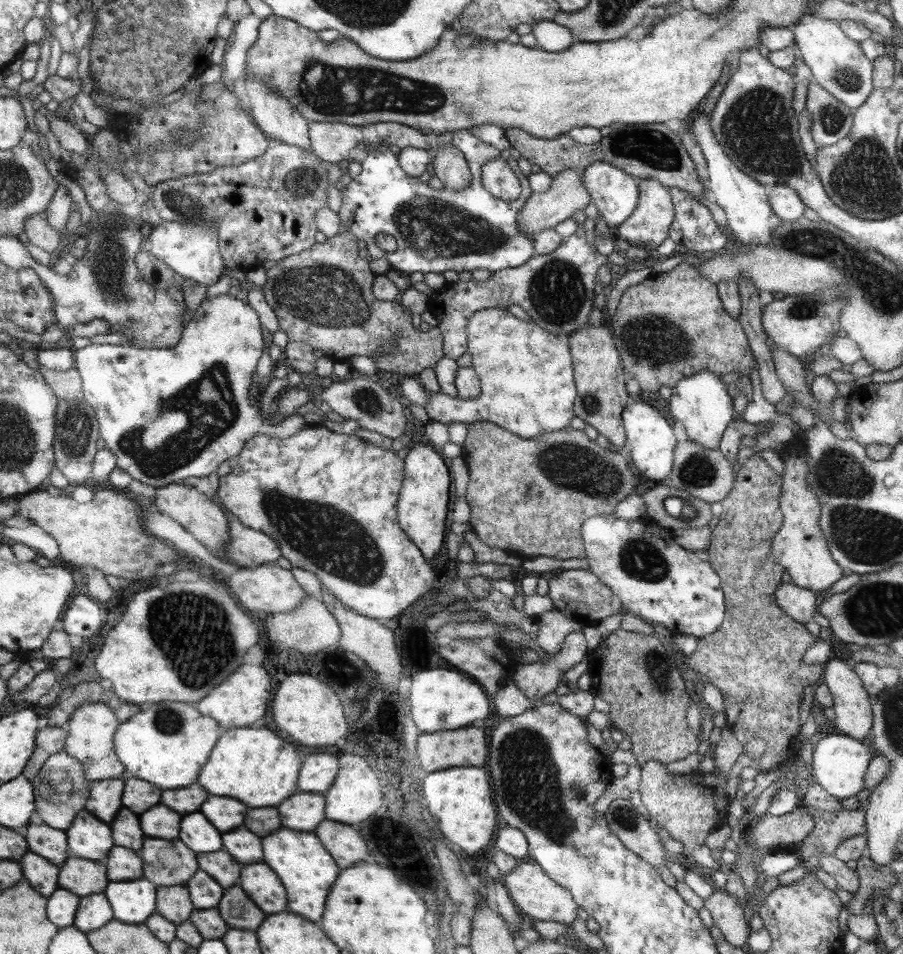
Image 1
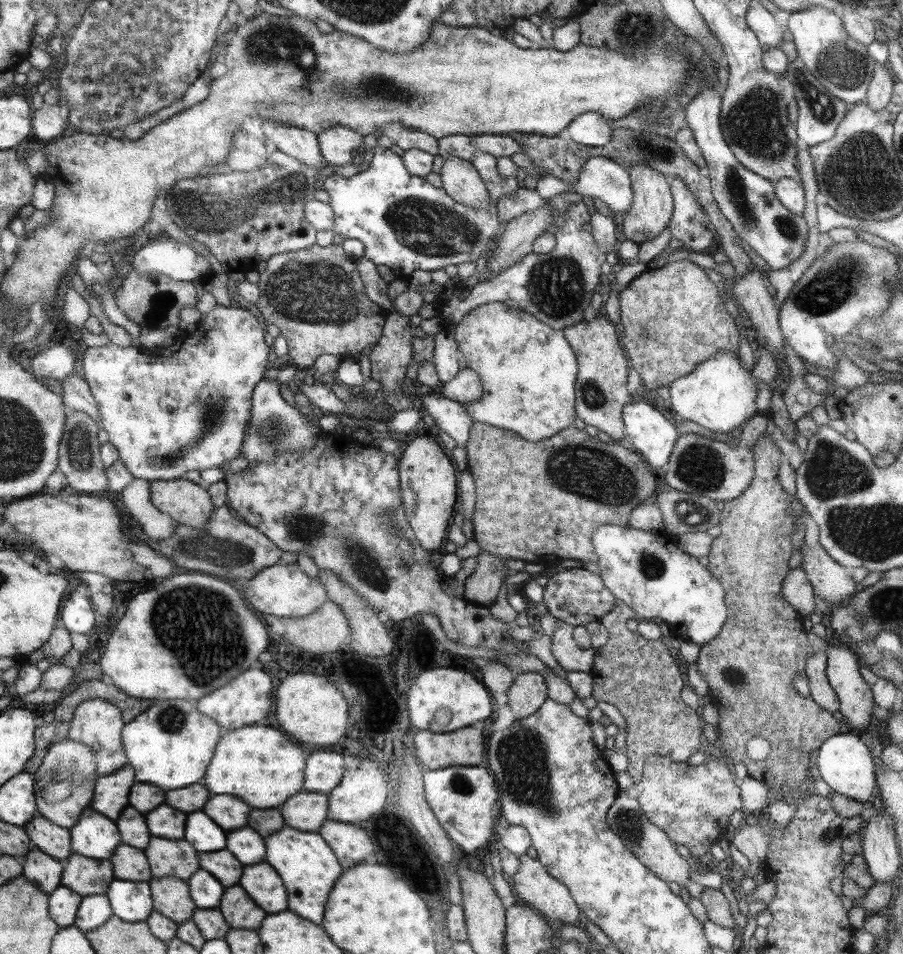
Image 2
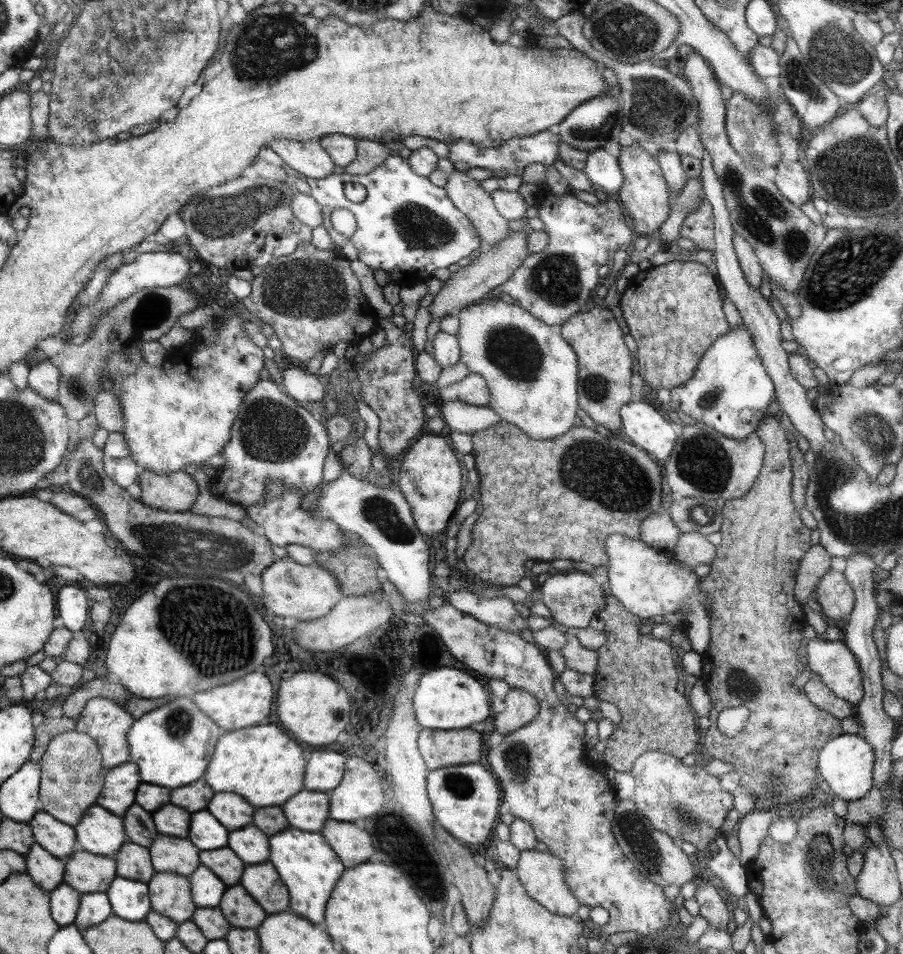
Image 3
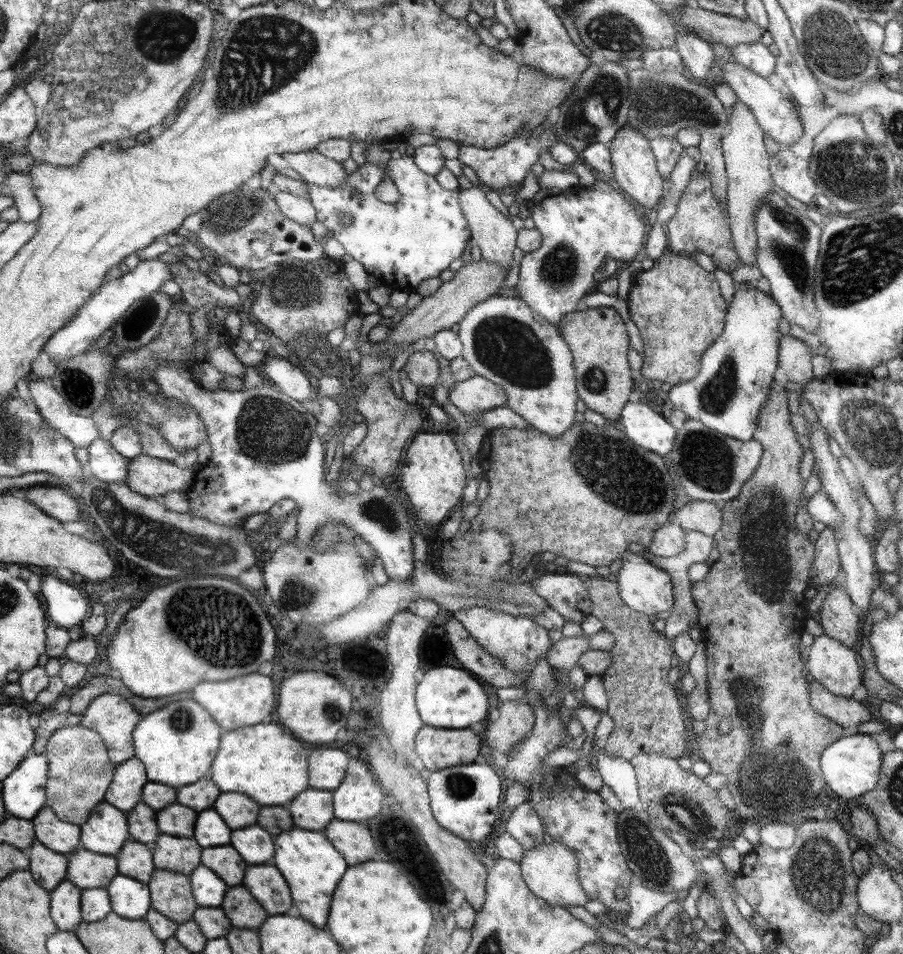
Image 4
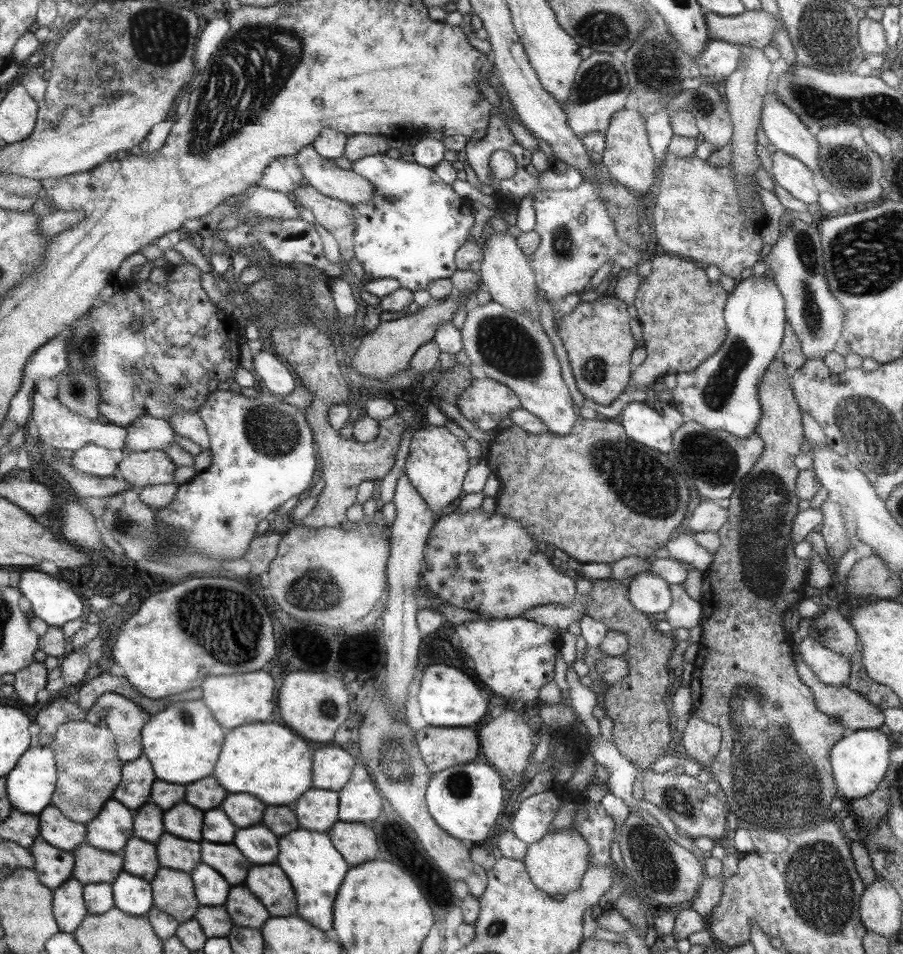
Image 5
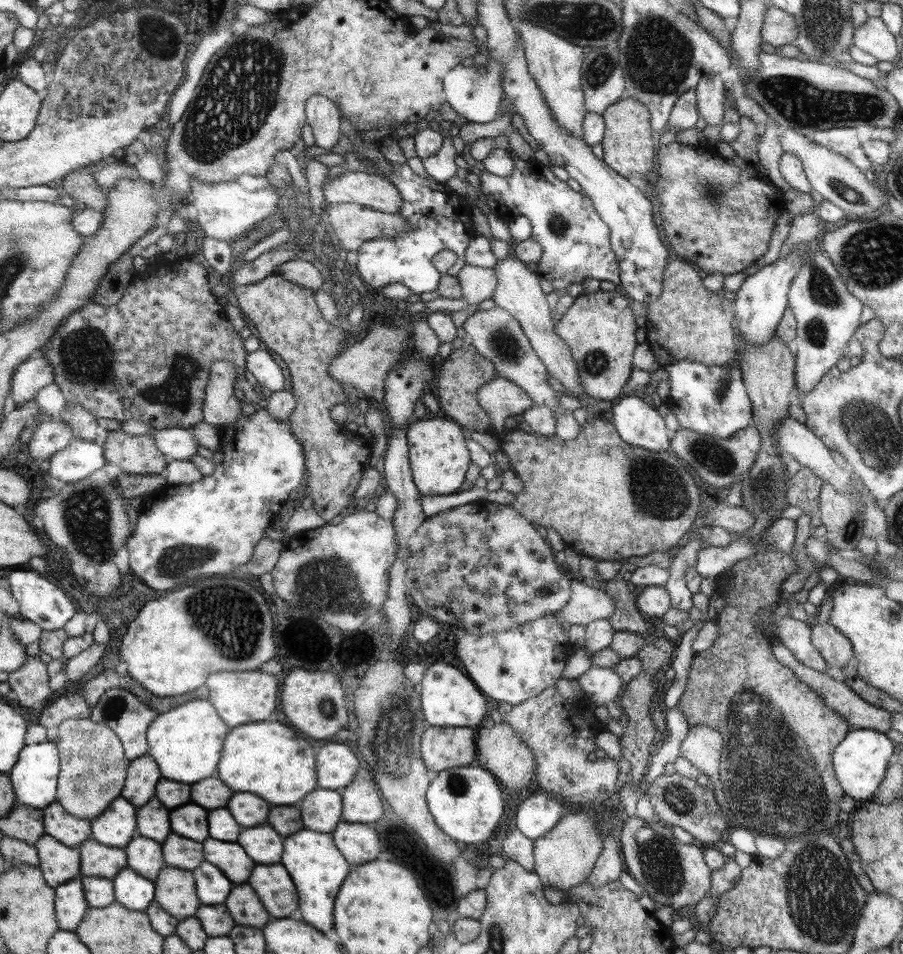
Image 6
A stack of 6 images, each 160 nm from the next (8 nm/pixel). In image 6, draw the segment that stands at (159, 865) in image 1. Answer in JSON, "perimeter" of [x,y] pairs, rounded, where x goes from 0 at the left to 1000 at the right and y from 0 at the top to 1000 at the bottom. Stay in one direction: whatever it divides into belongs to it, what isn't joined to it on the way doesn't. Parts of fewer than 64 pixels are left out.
{"perimeter":[[[196,874],[185,876],[185,881],[178,885],[178,893],[182,896],[182,906],[192,910],[213,913],[226,903],[223,899],[225,887]]]}

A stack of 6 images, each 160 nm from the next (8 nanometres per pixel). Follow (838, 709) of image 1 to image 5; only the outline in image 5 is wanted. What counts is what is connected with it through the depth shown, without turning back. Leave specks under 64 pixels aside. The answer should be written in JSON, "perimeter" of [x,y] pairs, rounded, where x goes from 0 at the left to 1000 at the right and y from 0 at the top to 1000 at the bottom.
{"perimeter":[[[896,668],[887,669],[882,679],[887,692],[909,715],[922,719],[935,719],[941,705],[940,691],[909,677]]]}

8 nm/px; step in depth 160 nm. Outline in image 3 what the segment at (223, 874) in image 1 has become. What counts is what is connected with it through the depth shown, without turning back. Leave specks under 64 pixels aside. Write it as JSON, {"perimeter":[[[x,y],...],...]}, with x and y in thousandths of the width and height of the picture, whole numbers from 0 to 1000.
{"perimeter":[[[254,889],[223,893],[223,906],[236,910],[236,914],[240,914],[240,918],[245,918],[254,929],[260,929],[269,914],[269,904]]]}

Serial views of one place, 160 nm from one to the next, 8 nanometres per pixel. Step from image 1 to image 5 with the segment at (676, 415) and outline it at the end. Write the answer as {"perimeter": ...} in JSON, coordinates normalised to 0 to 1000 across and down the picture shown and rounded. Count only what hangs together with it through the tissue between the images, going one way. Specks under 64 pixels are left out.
{"perimeter":[[[847,286],[842,289],[829,288],[823,294],[816,292],[814,303],[802,322],[803,344],[806,346],[802,361],[792,372],[785,373],[785,376],[767,390],[749,392],[749,404],[743,410],[742,423],[754,434],[756,442],[767,441],[776,444],[776,448],[783,452],[802,452],[816,459],[827,459],[837,453],[843,436],[838,406],[843,400],[843,394],[855,381],[856,373],[859,373],[859,369],[864,366],[865,356],[868,355],[872,339],[868,321],[868,310],[865,310],[857,294],[847,290]]]}

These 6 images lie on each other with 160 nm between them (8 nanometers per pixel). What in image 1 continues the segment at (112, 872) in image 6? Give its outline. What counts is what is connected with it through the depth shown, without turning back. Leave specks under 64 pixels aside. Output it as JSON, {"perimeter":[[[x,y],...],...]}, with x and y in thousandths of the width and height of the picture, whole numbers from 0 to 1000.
{"perimeter":[[[79,896],[66,911],[66,931],[76,932],[89,940],[114,937],[122,926],[116,903]]]}

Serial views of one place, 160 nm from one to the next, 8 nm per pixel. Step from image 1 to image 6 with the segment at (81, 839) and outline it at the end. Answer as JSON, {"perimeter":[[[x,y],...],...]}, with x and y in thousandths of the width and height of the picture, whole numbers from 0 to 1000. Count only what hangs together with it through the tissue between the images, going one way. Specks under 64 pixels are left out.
{"perimeter":[[[136,834],[130,836],[112,856],[103,860],[102,879],[123,889],[141,889],[151,875],[151,849]]]}

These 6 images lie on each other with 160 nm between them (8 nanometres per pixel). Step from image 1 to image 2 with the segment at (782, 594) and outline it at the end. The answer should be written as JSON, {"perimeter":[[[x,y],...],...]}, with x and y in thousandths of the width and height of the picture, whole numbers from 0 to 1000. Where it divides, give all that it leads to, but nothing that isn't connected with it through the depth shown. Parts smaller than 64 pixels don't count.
{"perimeter":[[[884,594],[875,597],[873,603],[869,604],[868,611],[866,612],[866,623],[868,628],[875,634],[878,634],[887,646],[900,642],[900,626],[901,618],[898,612],[894,610],[894,604],[889,600],[889,594]]]}

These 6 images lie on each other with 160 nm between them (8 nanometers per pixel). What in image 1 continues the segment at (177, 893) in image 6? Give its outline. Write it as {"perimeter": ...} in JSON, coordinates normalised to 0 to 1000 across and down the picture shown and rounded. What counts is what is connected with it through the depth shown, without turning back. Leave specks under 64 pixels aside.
{"perimeter":[[[179,929],[173,933],[174,958],[192,969],[208,965],[216,950],[213,948],[208,932],[203,929]]]}

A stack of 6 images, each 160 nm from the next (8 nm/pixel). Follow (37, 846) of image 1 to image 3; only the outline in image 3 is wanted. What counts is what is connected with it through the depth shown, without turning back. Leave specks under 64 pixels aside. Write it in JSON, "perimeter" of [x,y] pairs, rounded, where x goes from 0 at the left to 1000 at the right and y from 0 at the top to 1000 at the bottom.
{"perimeter":[[[48,849],[31,864],[37,869],[40,884],[69,901],[78,899],[87,890],[84,867]]]}

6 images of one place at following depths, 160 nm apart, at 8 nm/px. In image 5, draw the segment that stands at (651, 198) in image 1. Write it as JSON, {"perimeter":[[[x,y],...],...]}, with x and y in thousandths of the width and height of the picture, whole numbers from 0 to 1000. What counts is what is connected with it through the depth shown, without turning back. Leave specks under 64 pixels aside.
{"perimeter":[[[690,113],[678,117],[673,125],[674,130],[669,136],[666,176],[671,176],[673,184],[678,184],[679,188],[692,194],[701,202],[717,205],[714,199],[725,189],[723,178],[725,178],[726,166],[723,166],[724,160],[718,150],[718,137],[712,122],[705,115]]]}

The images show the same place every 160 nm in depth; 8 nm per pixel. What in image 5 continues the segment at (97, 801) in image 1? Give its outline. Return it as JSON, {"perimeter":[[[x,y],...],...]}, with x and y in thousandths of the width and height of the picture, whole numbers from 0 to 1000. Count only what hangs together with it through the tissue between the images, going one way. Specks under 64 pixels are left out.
{"perimeter":[[[156,790],[154,795],[137,801],[135,820],[126,838],[138,843],[143,849],[150,850],[166,840],[172,819],[166,797]]]}

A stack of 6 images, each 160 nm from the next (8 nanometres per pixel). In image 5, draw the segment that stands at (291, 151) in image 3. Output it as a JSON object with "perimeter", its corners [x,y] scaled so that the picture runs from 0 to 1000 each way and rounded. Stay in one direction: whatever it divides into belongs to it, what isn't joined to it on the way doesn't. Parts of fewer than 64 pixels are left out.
{"perimeter":[[[344,152],[333,155],[326,166],[340,194],[353,203],[384,215],[409,212],[413,208],[414,195],[411,191],[389,177],[377,177],[369,169],[355,165]]]}

